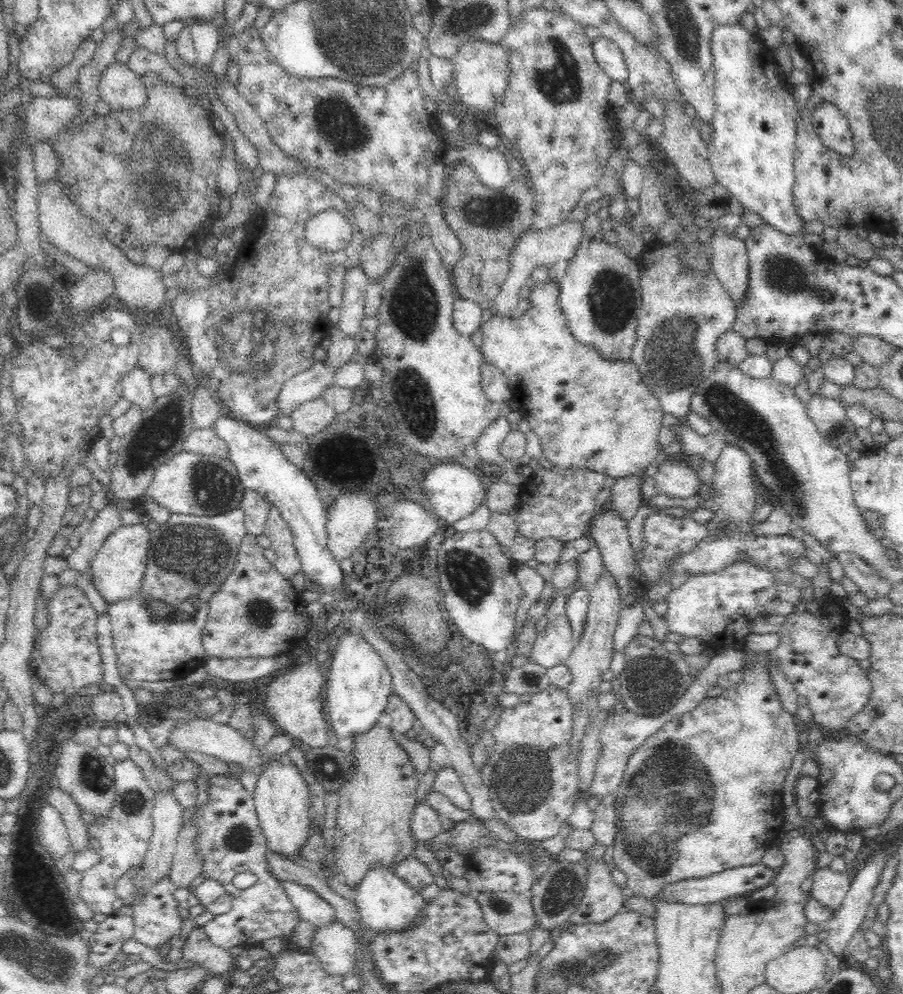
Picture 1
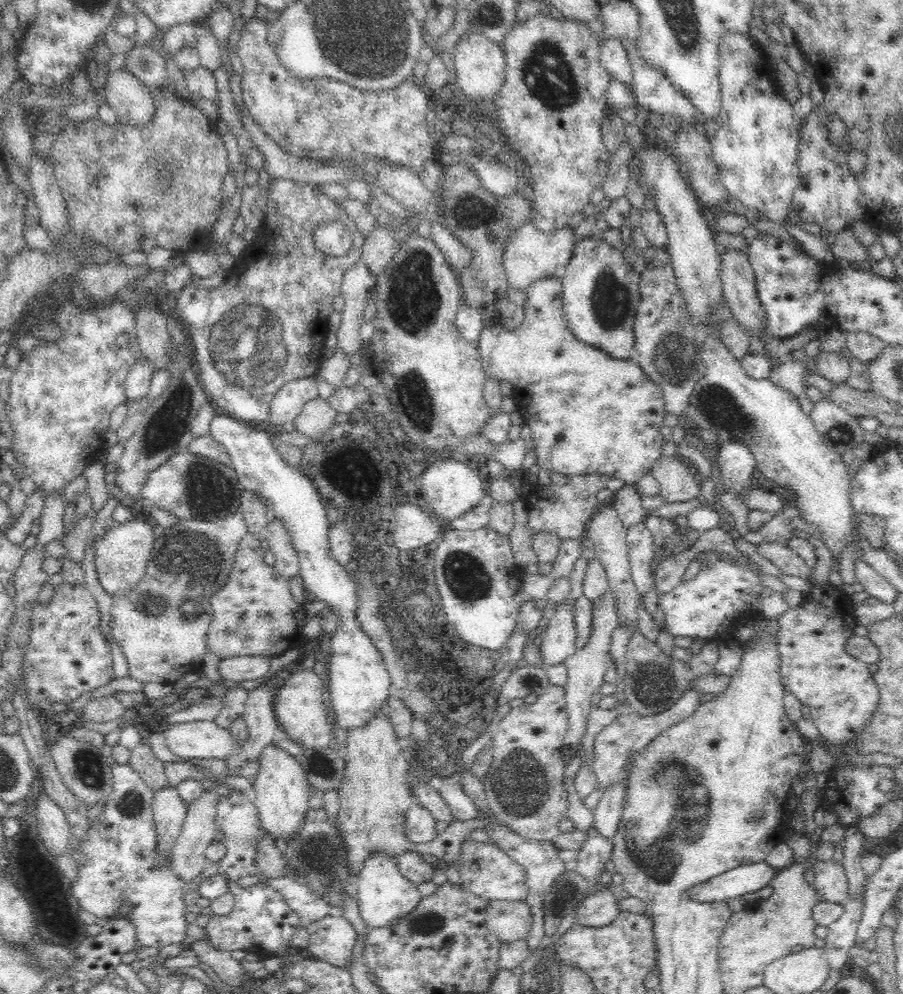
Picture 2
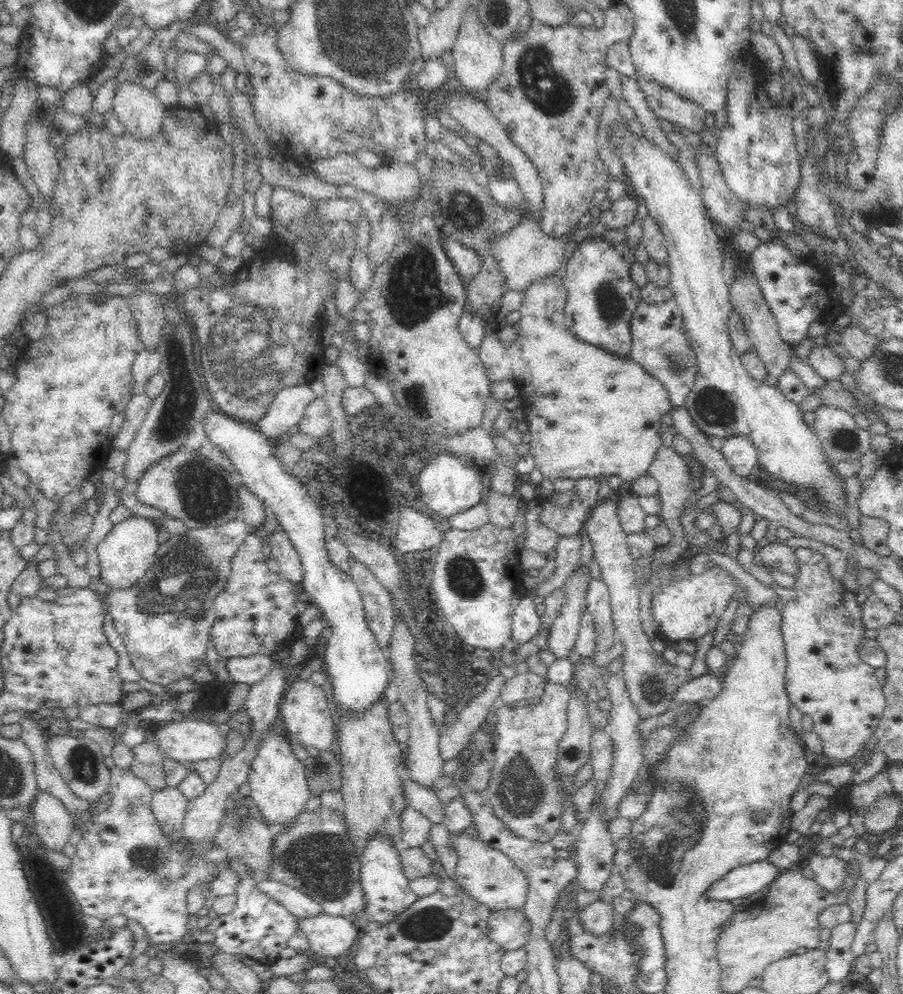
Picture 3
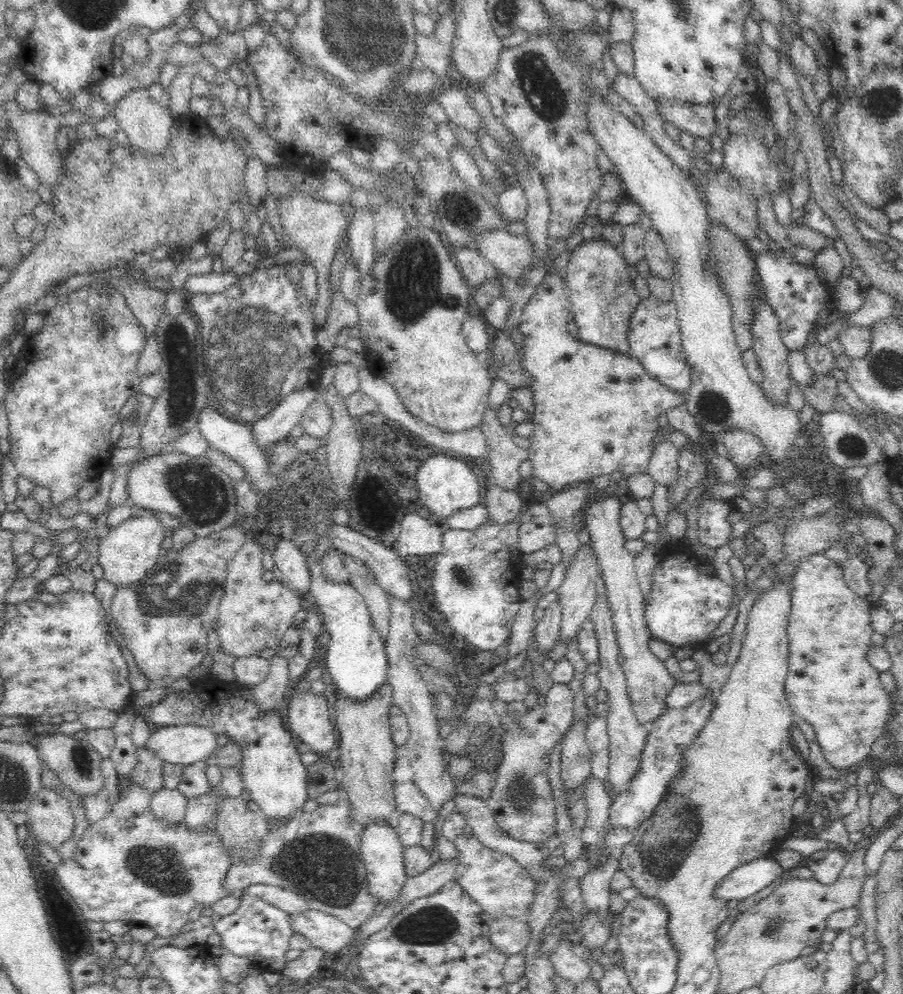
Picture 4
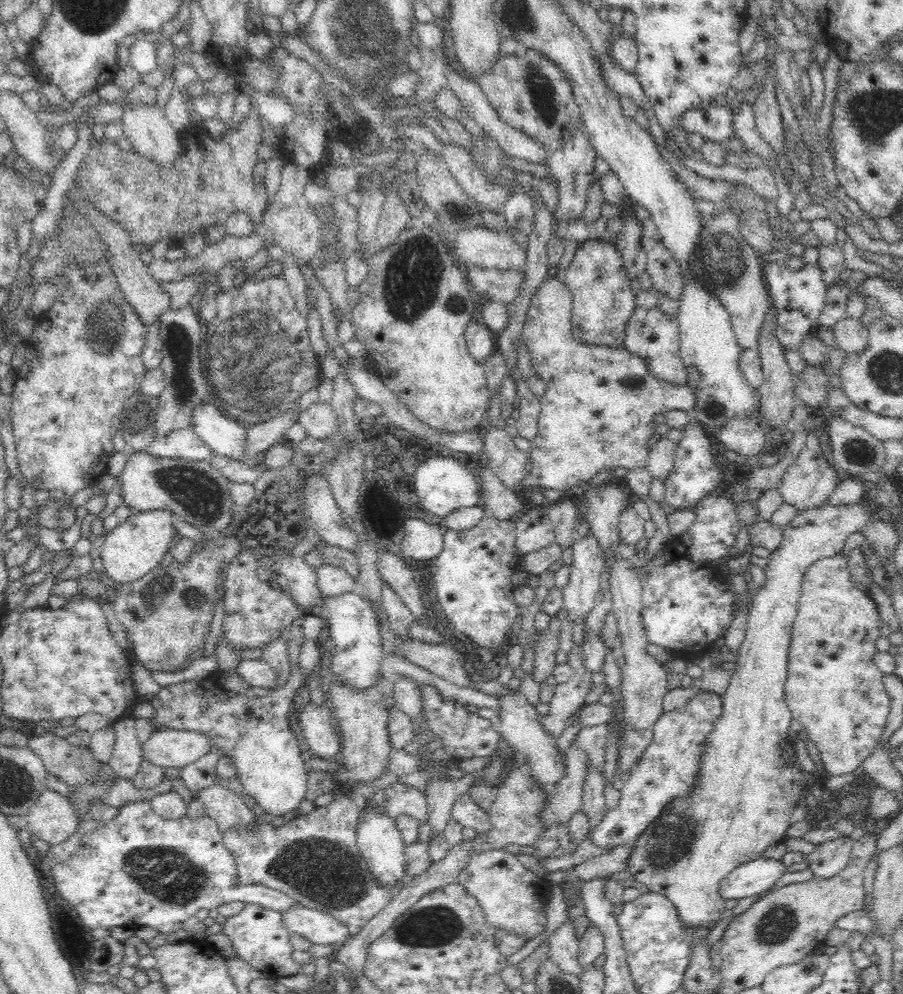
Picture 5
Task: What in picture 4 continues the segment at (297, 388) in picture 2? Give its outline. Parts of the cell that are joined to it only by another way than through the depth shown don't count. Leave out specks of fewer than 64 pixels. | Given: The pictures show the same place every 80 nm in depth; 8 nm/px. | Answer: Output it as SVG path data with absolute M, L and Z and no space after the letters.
M315 389L300 390L286 396L266 418L250 426L256 445L268 450L273 444L290 437L291 430L300 423L306 409L318 396Z

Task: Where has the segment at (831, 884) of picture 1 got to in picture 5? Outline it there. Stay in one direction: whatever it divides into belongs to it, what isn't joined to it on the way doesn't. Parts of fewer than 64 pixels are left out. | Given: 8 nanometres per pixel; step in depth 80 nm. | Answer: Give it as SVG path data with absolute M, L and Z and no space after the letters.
M842 833L841 836L816 845L805 856L809 869L815 877L830 879L839 874L847 865L855 840Z

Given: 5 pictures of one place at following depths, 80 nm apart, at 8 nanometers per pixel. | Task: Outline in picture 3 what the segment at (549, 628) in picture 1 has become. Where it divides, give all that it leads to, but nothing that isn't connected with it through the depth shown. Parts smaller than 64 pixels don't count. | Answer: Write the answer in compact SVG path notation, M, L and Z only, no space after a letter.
M578 562L562 584L564 602L547 638L551 653L557 659L567 658L573 651L582 615L587 610L587 590L591 580L588 562Z

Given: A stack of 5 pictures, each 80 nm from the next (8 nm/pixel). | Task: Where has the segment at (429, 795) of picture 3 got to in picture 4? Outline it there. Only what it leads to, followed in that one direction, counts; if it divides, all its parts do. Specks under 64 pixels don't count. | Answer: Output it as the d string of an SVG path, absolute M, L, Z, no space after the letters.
M393 781L392 791L394 791L394 811L396 810L398 814L410 814L424 823L434 821L436 813L432 805L414 782Z

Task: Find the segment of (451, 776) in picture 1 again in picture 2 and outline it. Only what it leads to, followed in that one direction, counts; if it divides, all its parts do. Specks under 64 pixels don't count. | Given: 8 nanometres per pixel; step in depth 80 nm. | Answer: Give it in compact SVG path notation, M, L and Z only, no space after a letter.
M456 776L448 777L439 793L450 809L450 823L465 823L479 816L477 806L458 783Z

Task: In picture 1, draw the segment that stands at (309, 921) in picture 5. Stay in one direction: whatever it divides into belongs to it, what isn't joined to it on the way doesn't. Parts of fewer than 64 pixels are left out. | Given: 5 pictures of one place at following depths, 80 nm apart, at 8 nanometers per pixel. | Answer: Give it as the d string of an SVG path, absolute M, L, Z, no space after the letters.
M335 920L324 927L316 927L310 952L332 975L351 974L355 961L355 932Z

